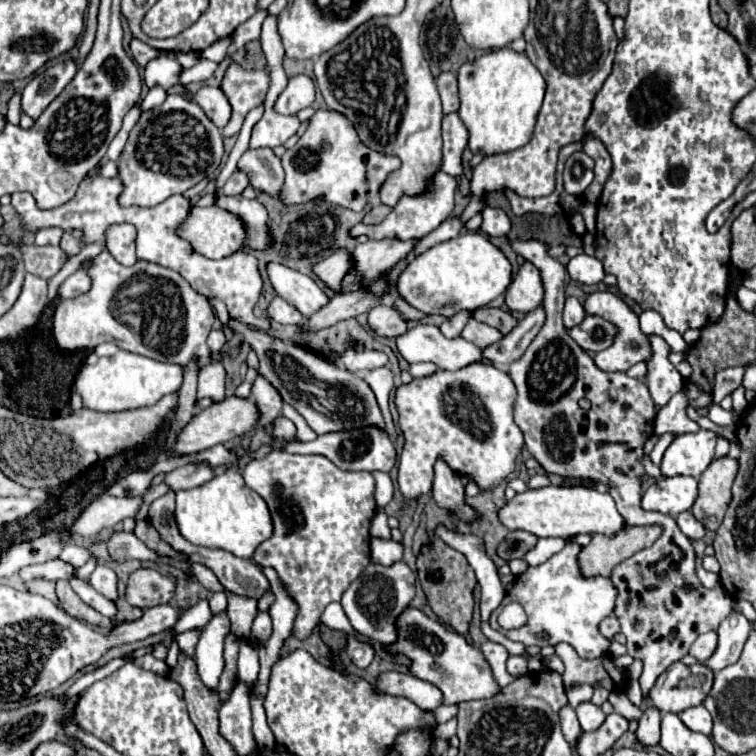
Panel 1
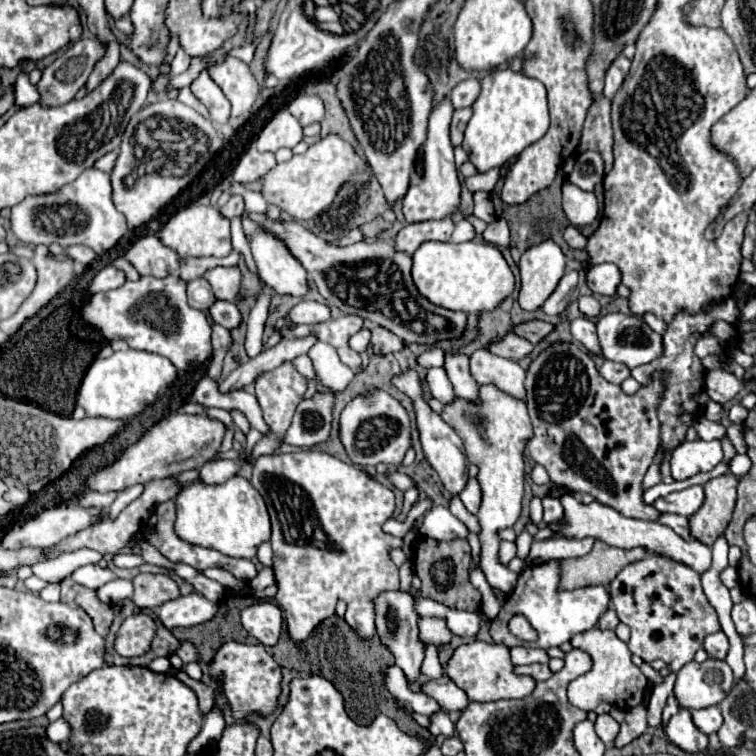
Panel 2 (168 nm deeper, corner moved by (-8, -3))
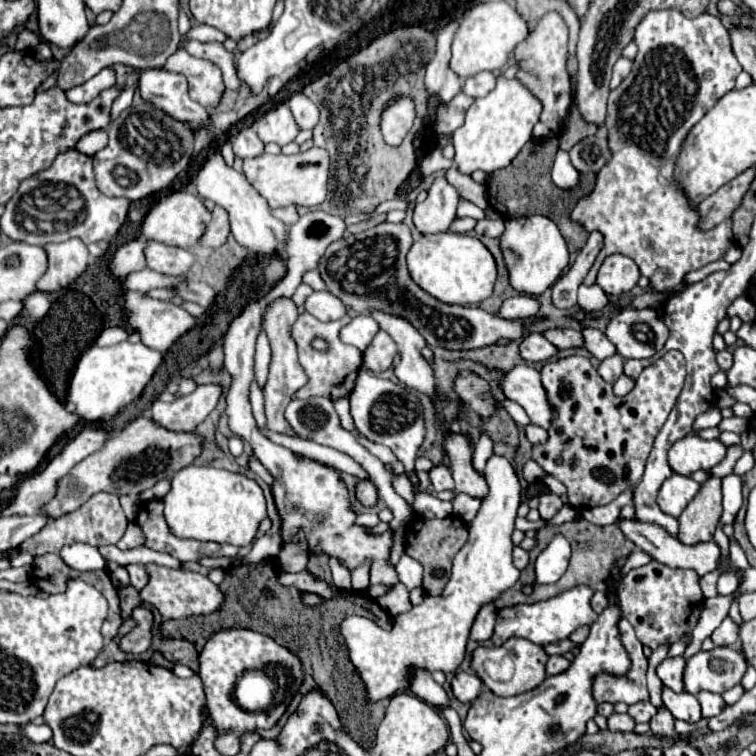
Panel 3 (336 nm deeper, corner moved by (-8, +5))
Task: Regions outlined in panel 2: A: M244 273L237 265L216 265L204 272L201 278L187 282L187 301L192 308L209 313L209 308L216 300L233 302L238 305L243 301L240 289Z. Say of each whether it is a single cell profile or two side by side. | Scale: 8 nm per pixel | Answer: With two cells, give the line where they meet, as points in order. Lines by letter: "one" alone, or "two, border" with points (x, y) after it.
A: two, border (201, 278), (208, 283), (216, 299)

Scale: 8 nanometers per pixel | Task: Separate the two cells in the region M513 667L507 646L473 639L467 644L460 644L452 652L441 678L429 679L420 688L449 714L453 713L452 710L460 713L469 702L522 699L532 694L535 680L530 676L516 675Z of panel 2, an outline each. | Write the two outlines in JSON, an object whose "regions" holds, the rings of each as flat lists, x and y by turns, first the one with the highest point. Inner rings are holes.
{"regions":[[[473,639,467,644,460,644,452,652,444,675,464,690,469,702,522,699,532,694,535,680,530,676,516,675,513,667,507,646]],[[445,675,439,679,429,679,428,682,421,684,420,688,424,694,439,704,442,711,449,714,453,713,452,710,460,713,468,706,469,700,464,690]]]}

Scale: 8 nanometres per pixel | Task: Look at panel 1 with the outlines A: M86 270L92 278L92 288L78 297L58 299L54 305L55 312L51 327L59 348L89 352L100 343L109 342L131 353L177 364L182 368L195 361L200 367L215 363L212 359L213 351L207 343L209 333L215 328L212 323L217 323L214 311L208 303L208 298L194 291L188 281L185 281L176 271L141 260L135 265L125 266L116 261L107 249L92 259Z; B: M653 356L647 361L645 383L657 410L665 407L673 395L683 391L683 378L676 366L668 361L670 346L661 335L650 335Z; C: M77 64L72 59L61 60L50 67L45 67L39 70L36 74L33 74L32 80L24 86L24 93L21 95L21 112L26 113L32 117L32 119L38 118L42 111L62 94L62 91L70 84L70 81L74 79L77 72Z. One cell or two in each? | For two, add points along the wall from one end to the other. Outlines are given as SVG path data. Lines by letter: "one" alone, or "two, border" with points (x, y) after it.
A: one
B: one
C: one

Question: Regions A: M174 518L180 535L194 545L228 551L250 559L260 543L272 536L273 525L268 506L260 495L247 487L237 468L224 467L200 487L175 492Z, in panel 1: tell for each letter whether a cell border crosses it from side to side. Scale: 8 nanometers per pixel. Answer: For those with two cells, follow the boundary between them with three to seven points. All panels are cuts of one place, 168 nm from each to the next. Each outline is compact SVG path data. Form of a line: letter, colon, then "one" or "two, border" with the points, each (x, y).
A: one

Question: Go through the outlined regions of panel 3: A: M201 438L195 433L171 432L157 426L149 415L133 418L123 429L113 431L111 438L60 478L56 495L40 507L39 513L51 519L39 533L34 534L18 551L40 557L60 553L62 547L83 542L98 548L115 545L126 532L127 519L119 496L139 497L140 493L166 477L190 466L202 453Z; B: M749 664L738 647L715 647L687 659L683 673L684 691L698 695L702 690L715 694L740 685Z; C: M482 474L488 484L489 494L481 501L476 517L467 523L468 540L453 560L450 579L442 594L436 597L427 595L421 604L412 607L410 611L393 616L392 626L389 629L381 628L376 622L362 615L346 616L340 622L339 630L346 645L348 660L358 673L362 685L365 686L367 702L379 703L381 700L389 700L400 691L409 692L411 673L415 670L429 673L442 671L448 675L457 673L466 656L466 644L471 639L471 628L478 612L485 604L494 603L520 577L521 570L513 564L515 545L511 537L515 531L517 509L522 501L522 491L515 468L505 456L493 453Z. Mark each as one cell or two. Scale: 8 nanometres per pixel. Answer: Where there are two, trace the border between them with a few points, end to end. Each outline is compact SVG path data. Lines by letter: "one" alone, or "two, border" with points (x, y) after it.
A: two, border (118, 496), (115, 493), (99, 491), (94, 493), (76, 509), (51, 520)
B: one
C: one

